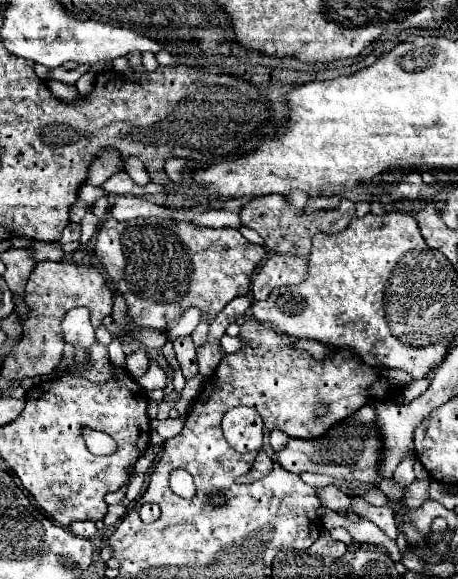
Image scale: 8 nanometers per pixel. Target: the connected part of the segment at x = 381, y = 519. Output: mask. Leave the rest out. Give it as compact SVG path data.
M354 497L352 508L355 513L376 524L389 538L396 541L398 529L391 506L375 507L361 497Z

